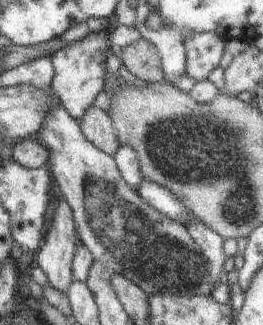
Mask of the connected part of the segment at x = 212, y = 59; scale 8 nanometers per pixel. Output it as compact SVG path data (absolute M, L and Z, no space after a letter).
M191 32L185 39L186 76L196 82L206 80L223 56L226 38L210 32Z

